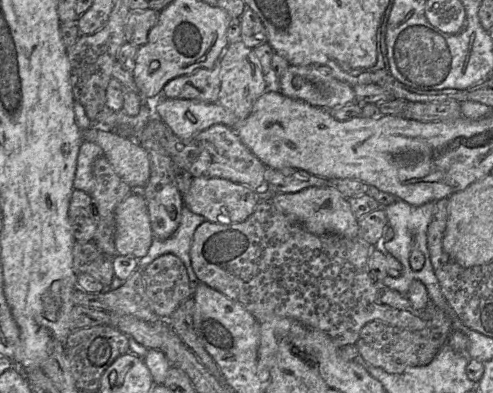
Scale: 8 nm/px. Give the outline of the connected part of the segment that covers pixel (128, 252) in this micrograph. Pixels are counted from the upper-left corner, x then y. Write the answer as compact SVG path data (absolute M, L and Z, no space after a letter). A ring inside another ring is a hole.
M131 192L122 202L118 204L118 206L115 209L115 220L116 220L116 230L115 230L115 246L118 252L118 255L128 256L128 257L134 257L138 260L138 268L139 268L139 260L143 258L149 251L152 241L154 239L152 227L150 223L150 216L147 208L147 202L145 200L145 197L141 193Z

